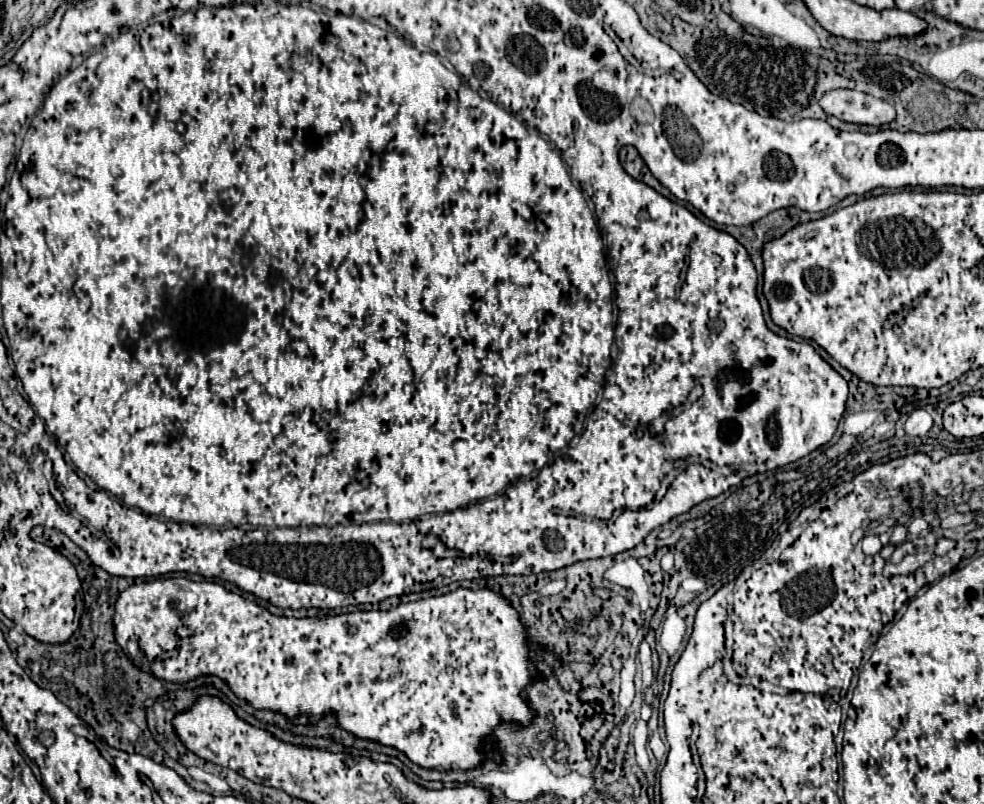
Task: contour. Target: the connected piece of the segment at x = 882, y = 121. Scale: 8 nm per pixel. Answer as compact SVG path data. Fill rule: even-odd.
M829 90L819 104L827 114L843 122L885 126L895 120L895 108L889 102L857 90Z

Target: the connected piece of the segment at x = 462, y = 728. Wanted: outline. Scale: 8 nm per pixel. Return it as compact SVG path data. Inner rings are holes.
M163 578L163 580L153 580L153 582L141 582L133 584L127 588L117 604L115 604L115 638L121 644L121 648L127 646L129 638L137 638L141 644L141 650L145 652L149 660L149 670L169 682L189 682L201 674L215 674L223 680L229 682L233 692L247 700L253 708L257 710L275 710L285 714L293 724L315 724L319 718L323 718L325 712L335 712L339 726L353 732L359 738L371 738L377 740L385 746L395 746L397 750L405 752L415 764L425 766L425 768L445 768L449 770L453 764L455 768L475 768L483 758L493 758L499 760L499 752L485 754L481 750L483 740L493 736L493 728L501 720L513 720L517 724L529 726L533 712L529 704L521 698L521 692L531 684L535 678L535 666L531 664L529 658L529 648L527 648L527 630L519 624L517 612L511 608L509 600L483 588L483 590L467 590L467 588L457 588L455 592L443 594L443 596L433 596L427 600L417 600L417 602L407 602L399 604L397 608L389 612L373 610L373 612L351 612L351 614L341 614L341 616L323 616L323 618L281 618L269 614L265 608L257 606L255 602L245 600L239 594L233 594L225 590L221 584L214 581L204 580L193 582L189 578Z

